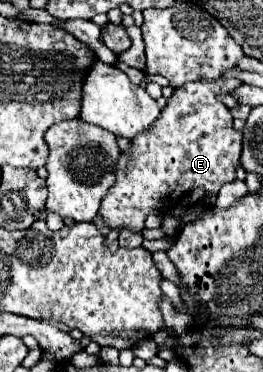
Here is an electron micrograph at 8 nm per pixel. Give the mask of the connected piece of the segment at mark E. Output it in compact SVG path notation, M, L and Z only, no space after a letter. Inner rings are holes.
M223 76L215 82L189 82L173 92L159 120L131 142L131 154L121 154L115 166L117 182L99 208L109 228L141 232L145 228L145 216L151 210L161 210L165 198L177 200L199 186L203 186L205 192L217 194L225 182L235 180L235 168L241 156L241 134L233 130L233 116L217 96L241 84L239 78Z

